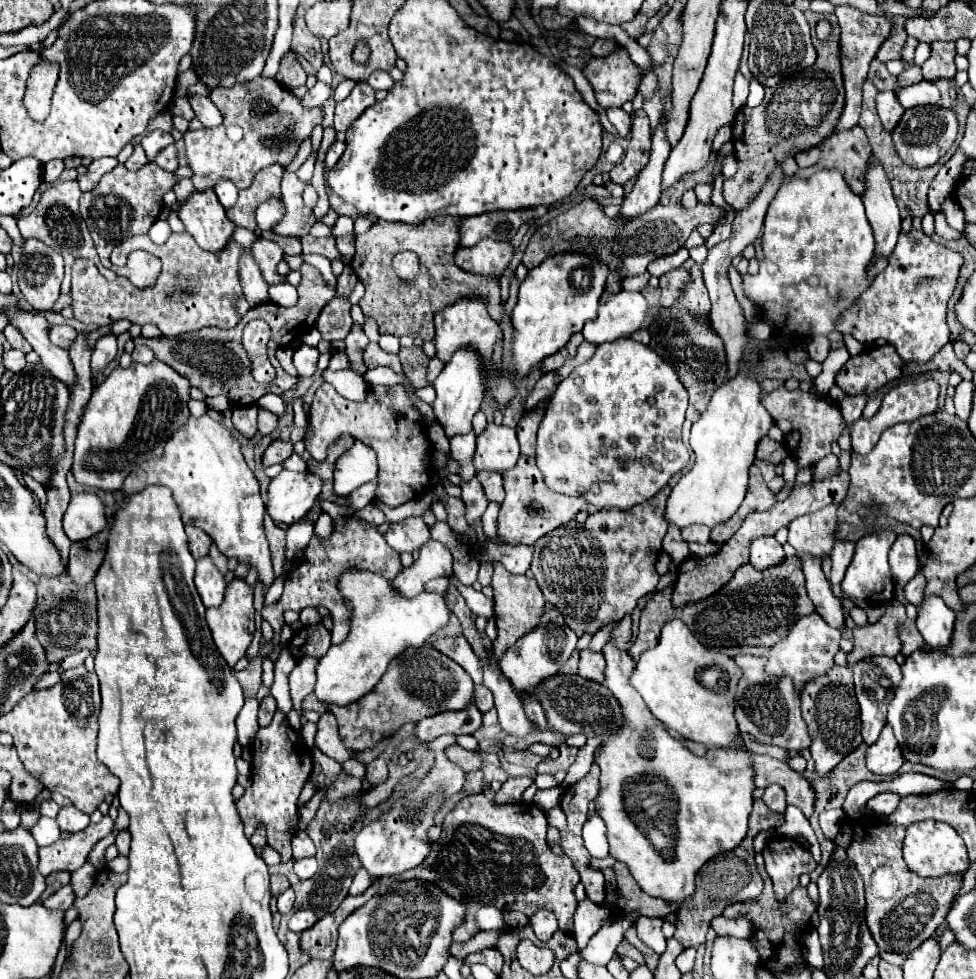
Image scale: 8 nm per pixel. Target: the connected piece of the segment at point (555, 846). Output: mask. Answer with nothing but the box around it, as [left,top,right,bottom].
[546,826,564,856]

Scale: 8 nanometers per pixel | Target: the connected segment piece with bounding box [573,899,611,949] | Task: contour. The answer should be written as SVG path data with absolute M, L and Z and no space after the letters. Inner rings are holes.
M589 899L579 901L575 915L573 915L573 921L575 921L573 939L577 941L579 949L583 949L587 941L605 925L605 921L609 919L609 913L611 911L607 907L597 907Z

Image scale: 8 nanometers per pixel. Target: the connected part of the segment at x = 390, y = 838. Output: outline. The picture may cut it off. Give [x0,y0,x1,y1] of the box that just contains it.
[355,747,465,879]

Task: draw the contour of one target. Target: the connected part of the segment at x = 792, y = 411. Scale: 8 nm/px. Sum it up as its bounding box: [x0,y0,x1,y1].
[763,387,843,465]

